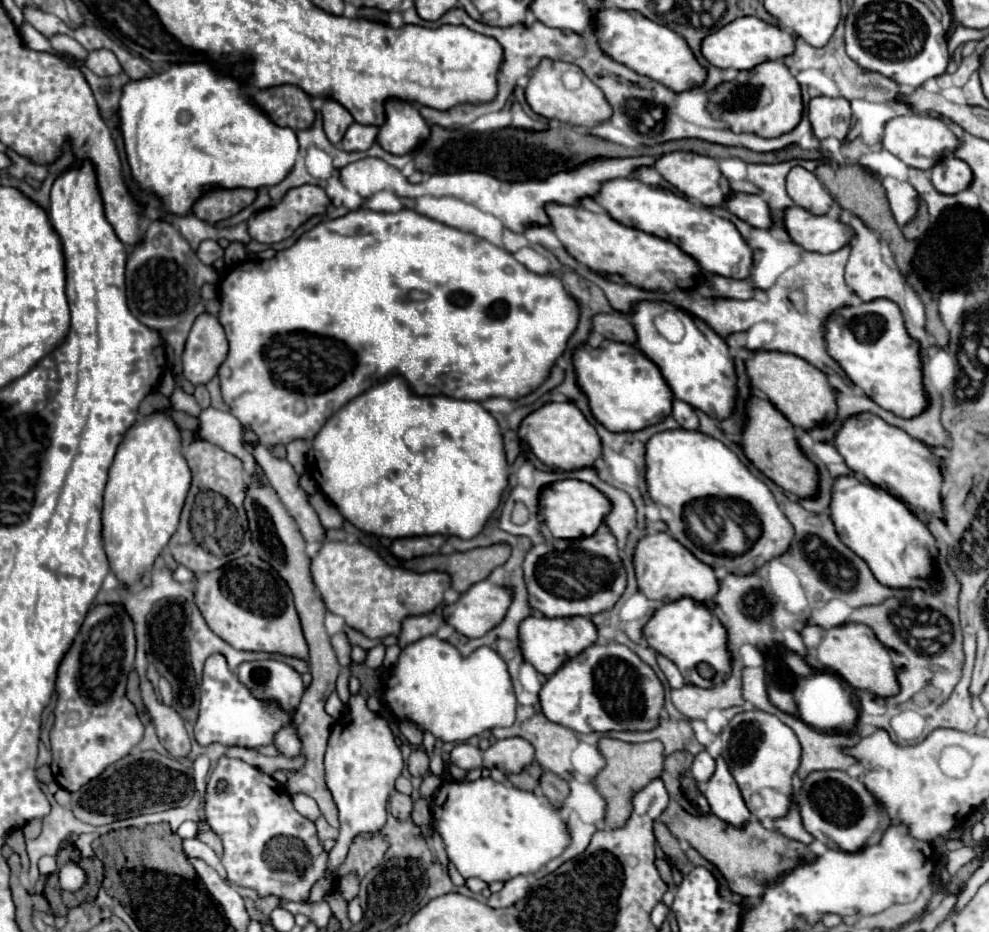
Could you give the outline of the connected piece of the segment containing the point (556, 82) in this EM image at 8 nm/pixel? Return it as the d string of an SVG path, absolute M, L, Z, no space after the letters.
M543 60L535 74L529 78L529 84L525 88L525 96L529 106L533 108L533 112L537 112L543 118L557 118L559 122L567 122L573 126L585 126L585 128L593 128L601 122L607 122L609 116L613 114L611 104L605 100L605 94L601 92L601 88L597 88L587 76L583 76L583 82L577 90L567 90L563 86L563 72L567 70L575 70L577 66L567 64L567 62L553 62L553 60Z

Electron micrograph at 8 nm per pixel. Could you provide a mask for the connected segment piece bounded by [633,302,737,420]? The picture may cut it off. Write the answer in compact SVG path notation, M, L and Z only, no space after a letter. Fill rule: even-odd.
M639 302L637 308L633 310L633 326L637 332L637 346L639 350L659 366L663 378L671 386L675 398L691 404L693 408L705 412L711 418L725 420L733 414L735 410L735 400L737 400L737 372L735 372L735 362L733 356L729 354L729 348L725 340L713 332L703 320L691 318L687 312L677 310L671 304L659 304L659 302ZM663 312L675 312L683 326L685 326L685 336L681 342L671 344L667 342L655 328L653 320L655 316L661 316Z

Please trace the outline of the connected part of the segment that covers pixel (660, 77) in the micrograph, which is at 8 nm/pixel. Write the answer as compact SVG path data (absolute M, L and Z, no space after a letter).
M601 10L595 16L595 36L599 38L601 50L611 56L613 60L625 64L627 68L635 70L637 74L649 76L673 92L687 92L693 88L703 86L707 80L707 68L701 66L689 48L685 44L683 36L677 36L677 32L641 16L639 12L625 12L625 10Z

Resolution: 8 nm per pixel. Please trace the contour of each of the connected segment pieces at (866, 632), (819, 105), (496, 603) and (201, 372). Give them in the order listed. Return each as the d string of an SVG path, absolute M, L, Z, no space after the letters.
M807 624L801 630L803 642L807 646L805 662L821 672L831 672L847 680L853 688L873 692L875 696L889 698L899 692L897 670L891 662L887 648L877 640L873 630L863 624L849 624L849 626L835 626L835 628L821 628L815 624Z
M817 96L809 104L809 120L819 140L829 136L845 140L851 128L851 106L845 98Z
M491 580L473 584L455 604L443 608L445 622L459 634L469 638L485 636L491 628L501 624L509 610L509 588L497 586Z
M201 312L189 332L183 352L183 376L197 384L207 384L227 356L225 330L217 316Z

